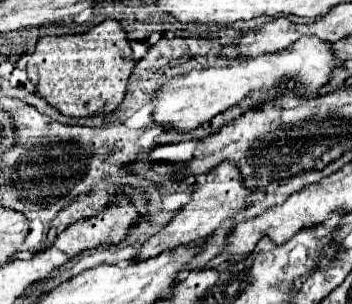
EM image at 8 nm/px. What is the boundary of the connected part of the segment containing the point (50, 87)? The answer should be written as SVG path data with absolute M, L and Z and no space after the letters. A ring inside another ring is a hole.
M105 19L93 25L87 33L67 33L67 35L47 35L37 41L35 51L27 63L27 75L35 83L37 93L45 97L55 109L59 109L67 117L87 117L87 115L107 115L111 113L125 95L125 85L135 67L135 59L131 55L131 41L117 19Z

